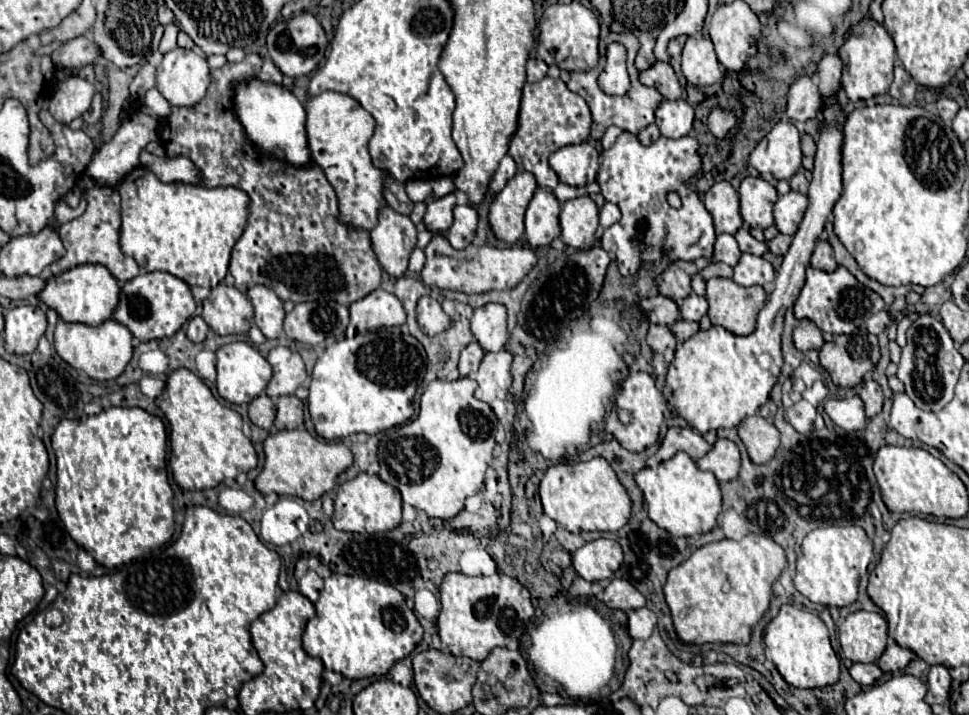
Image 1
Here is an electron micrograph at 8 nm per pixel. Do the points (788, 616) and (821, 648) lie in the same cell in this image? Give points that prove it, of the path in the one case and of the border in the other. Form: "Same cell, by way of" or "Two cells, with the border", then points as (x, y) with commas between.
Same cell, by way of (800, 636)

